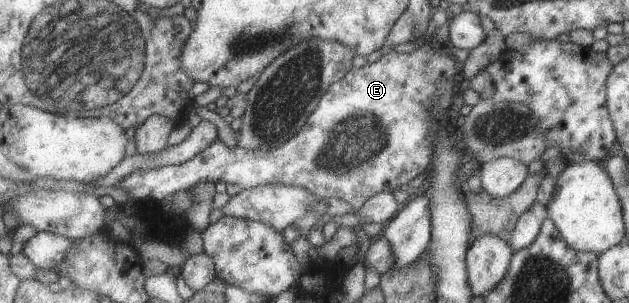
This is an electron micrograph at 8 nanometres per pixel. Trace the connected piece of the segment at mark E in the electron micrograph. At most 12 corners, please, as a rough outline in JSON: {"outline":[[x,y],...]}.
{"outline":[[440,45],[351,67],[281,147],[215,141],[114,187],[279,183],[357,212],[429,168],[457,95]]}

